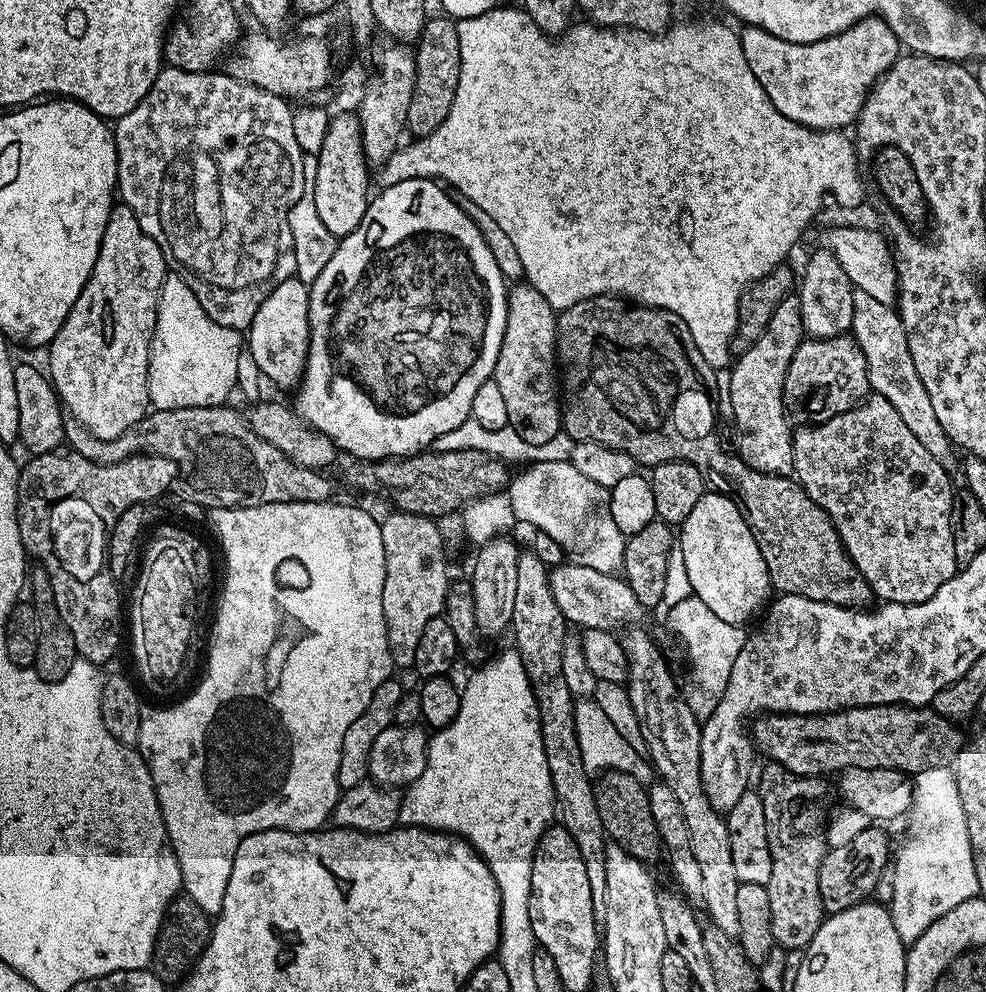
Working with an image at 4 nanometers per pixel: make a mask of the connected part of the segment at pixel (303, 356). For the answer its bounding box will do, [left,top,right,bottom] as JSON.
[246,278,309,389]

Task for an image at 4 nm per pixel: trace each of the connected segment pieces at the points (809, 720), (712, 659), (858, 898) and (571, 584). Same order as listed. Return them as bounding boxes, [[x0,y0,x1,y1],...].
[[750,704,965,778],[667,595,749,718],[818,826,890,913],[548,562,646,632]]

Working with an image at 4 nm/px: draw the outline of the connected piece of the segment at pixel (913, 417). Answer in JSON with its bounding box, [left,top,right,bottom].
[850,291,954,462]

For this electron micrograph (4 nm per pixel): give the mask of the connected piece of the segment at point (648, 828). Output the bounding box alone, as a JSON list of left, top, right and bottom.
[592,769,662,862]

